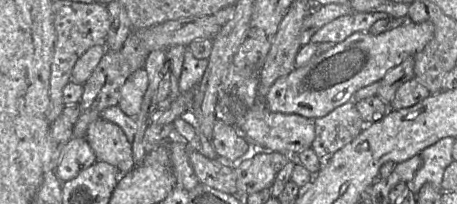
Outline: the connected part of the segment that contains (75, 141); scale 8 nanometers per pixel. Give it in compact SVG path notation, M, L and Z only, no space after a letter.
M72 137L65 145L60 161L54 171L64 183L75 178L96 161L96 155L87 140Z

